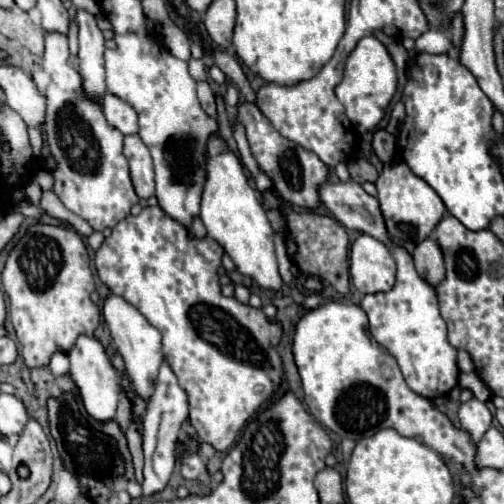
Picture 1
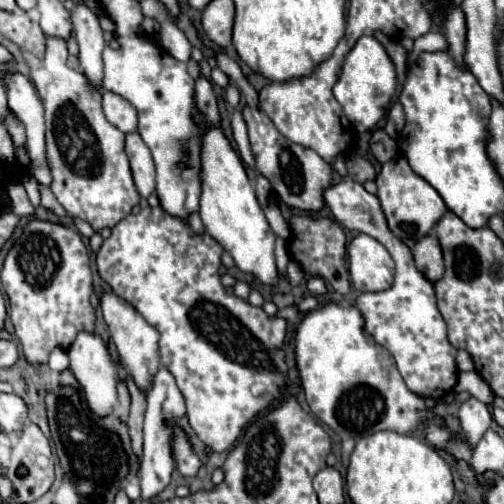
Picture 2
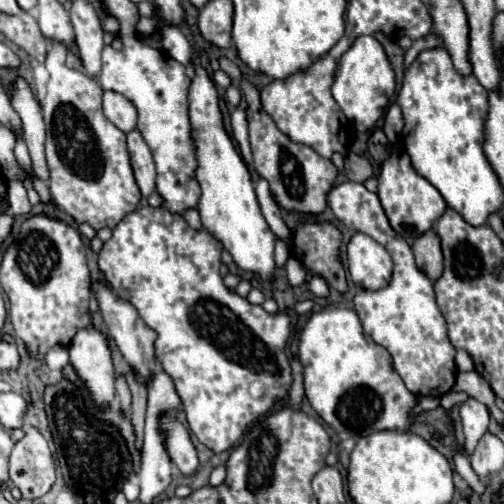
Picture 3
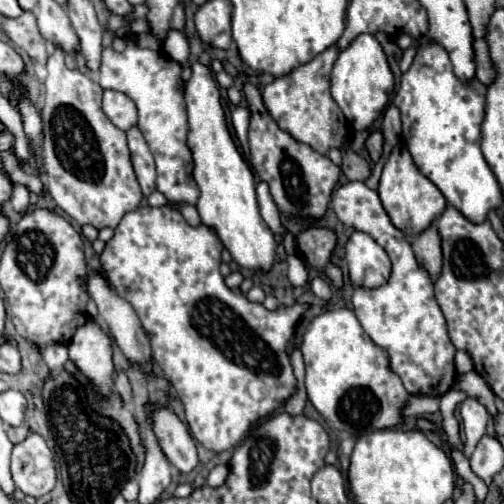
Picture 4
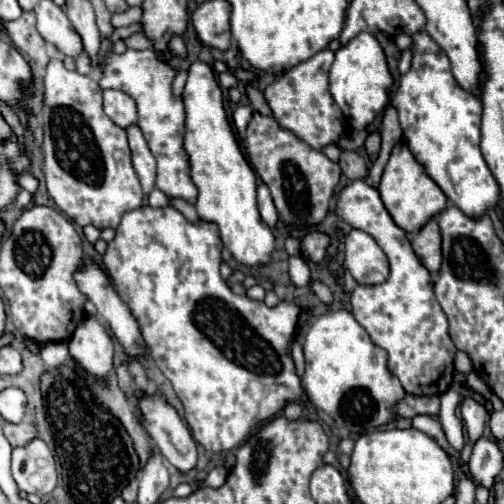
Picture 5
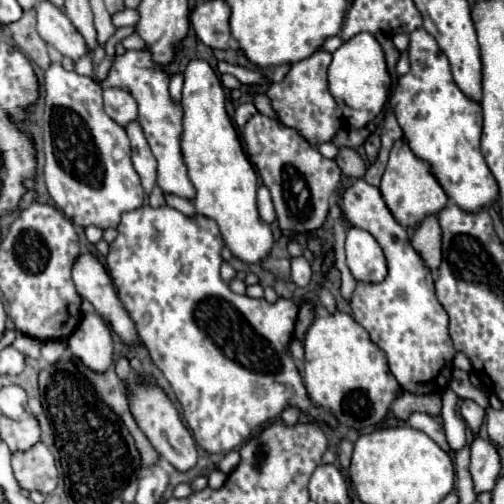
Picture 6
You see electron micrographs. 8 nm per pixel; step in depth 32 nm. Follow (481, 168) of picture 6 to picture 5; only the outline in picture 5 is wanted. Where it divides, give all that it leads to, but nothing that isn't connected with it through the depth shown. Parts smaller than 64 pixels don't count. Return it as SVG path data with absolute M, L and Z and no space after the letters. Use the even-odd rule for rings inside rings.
M424 30L412 34L412 68L410 68L408 74L404 74L404 76L400 78L400 86L398 86L398 90L394 92L390 104L398 110L398 118L400 118L400 126L402 126L402 132L404 132L404 142L406 142L406 146L410 148L410 152L414 154L414 158L426 168L428 176L430 176L430 178L442 188L442 192L446 194L448 200L452 200L452 202L454 202L464 214L474 216L474 218L476 218L476 216L482 216L490 206L496 206L496 204L498 204L498 200L500 200L500 188L498 188L498 182L496 182L496 178L492 176L492 172L490 172L490 168L488 168L488 164L486 164L486 160L484 160L484 156L482 156L482 152L480 152L482 102L480 102L480 98L476 98L474 94L462 90L462 88L456 84L456 80L454 80L454 76L452 76L452 70L450 70L450 60L448 60L448 56L446 56L446 52L440 52L440 46L438 46L438 44L436 44L436 42L424 32Z

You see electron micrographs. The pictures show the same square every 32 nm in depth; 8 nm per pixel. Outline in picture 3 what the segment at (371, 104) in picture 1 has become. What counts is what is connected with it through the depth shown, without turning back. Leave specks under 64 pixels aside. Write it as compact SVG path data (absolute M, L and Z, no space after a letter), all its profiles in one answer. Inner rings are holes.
M358 36L354 44L342 54L334 70L332 96L342 108L344 116L350 120L350 124L358 132L370 130L376 124L376 120L384 114L384 110L388 108L394 90L396 90L394 72L380 42L374 36Z

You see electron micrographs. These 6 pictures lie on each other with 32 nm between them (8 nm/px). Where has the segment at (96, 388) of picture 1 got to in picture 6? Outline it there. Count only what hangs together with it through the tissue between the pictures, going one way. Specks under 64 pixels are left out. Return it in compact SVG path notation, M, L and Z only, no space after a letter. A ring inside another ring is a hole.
M92 312L84 314L76 330L68 338L70 352L80 358L88 368L104 372L112 366L112 332L106 320Z

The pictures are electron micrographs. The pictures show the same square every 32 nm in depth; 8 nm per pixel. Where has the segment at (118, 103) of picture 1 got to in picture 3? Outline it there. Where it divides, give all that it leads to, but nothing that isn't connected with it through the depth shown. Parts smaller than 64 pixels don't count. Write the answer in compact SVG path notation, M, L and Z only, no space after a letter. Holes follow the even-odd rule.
M110 90L104 92L104 114L122 132L130 132L136 128L136 120L138 120L136 106L126 96L120 96L118 92L110 92Z

